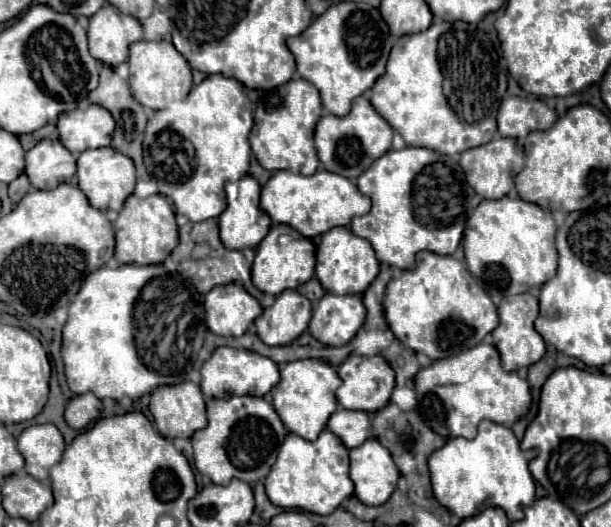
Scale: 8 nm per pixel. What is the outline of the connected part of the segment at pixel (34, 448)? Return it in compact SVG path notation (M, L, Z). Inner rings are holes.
M52 423L32 425L18 437L18 451L24 455L26 473L34 479L48 481L48 471L62 459L64 439Z

